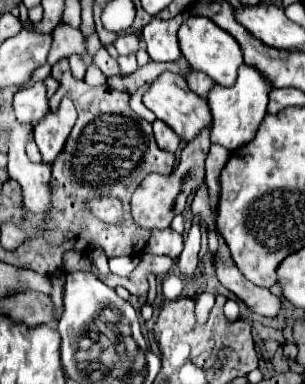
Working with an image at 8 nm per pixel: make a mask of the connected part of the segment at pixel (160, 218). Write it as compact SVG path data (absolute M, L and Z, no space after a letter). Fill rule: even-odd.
M204 127L192 141L186 143L186 147L182 149L182 159L178 163L178 167L168 175L156 175L150 173L134 191L132 195L132 217L138 225L146 227L146 229L166 229L170 227L170 221L184 211L186 207L186 199L188 195L198 189L198 185L204 181L204 159L208 155L210 149L210 127Z

